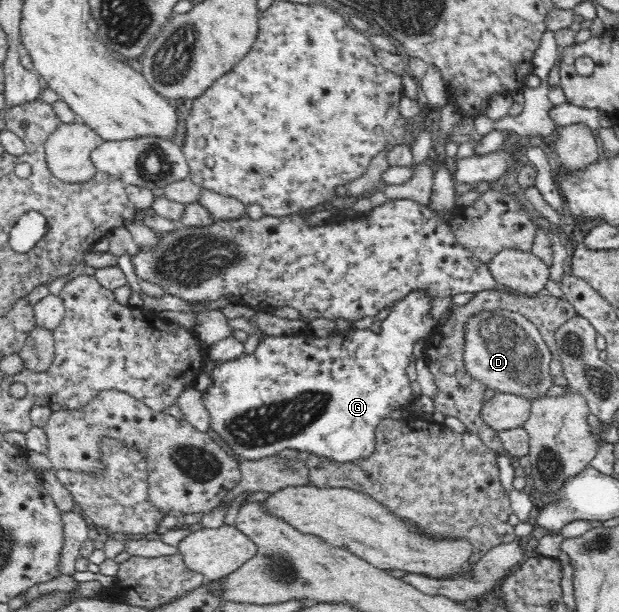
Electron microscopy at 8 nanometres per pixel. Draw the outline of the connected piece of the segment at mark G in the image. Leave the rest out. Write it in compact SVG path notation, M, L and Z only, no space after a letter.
M412 290L381 321L379 333L369 329L348 329L322 338L308 329L290 336L266 334L258 341L254 353L244 353L234 361L220 362L220 365L207 358L203 372L210 372L213 382L204 392L203 400L211 415L211 429L244 460L262 459L286 448L310 451L339 463L366 459L374 453L379 422L392 417L400 408L414 405L421 396L412 391L406 371L413 358L415 343L427 338L438 327L437 319L428 317L430 302L426 294Z

